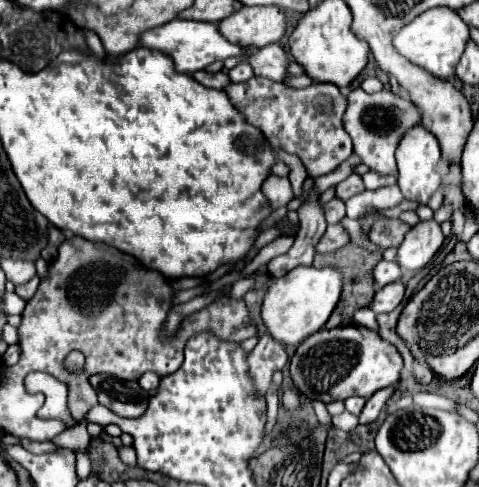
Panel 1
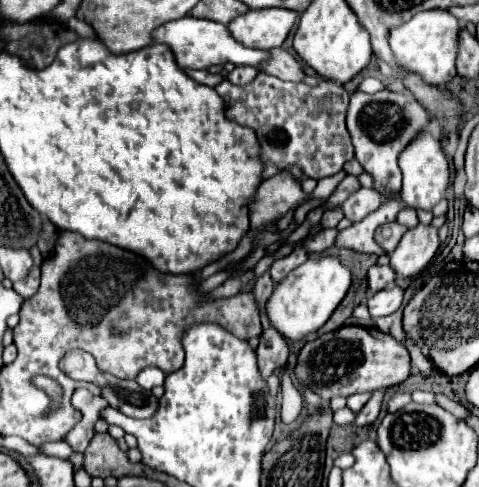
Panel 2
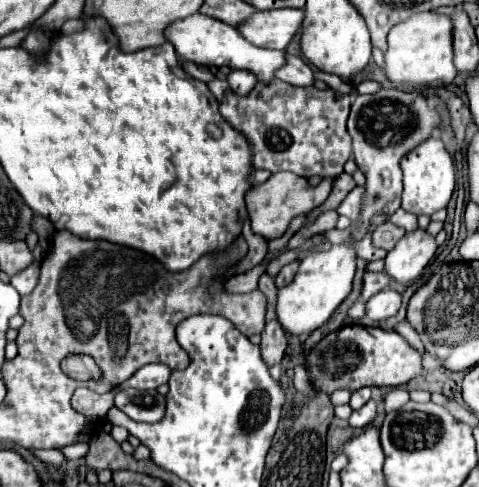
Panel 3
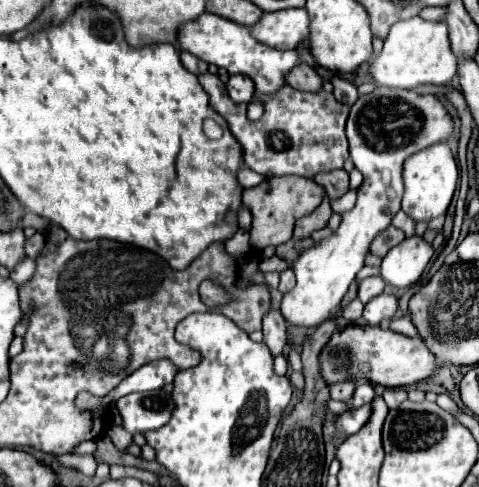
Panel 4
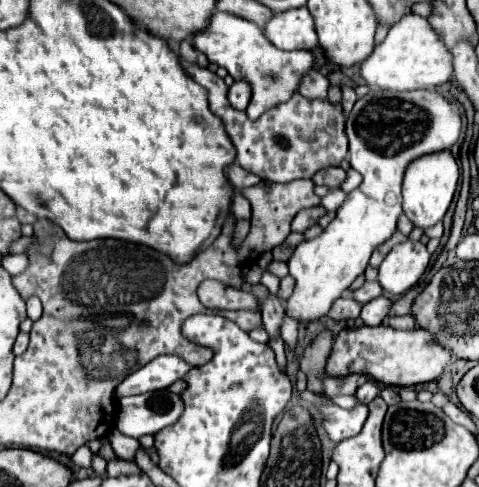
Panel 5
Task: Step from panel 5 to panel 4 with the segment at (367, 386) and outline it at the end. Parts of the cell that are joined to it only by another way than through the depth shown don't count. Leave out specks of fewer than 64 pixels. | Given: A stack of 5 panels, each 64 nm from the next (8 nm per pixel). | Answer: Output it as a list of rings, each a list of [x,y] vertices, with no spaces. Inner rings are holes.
[[[362,382],[356,386],[356,392],[352,396],[352,408],[360,408],[362,404],[368,404],[372,402],[372,398],[376,396],[374,392],[374,386],[370,382]]]

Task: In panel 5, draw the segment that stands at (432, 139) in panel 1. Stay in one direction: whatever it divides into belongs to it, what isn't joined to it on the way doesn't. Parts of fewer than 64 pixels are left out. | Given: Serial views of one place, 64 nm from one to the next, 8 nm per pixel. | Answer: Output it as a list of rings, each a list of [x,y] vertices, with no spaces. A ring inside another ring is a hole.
[[[450,150],[424,154],[424,156],[412,160],[412,164],[408,164],[406,174],[404,174],[404,186],[402,186],[402,194],[404,194],[402,208],[414,226],[430,228],[444,218],[444,214],[454,198],[458,178],[460,178],[460,170],[458,170],[458,164]]]

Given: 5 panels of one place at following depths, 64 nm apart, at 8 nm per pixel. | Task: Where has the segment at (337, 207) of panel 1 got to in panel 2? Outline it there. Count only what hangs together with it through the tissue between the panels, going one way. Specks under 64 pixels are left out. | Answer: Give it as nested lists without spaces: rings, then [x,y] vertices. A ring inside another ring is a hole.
[[[338,206],[338,208],[326,208],[320,224],[322,224],[324,228],[336,228],[336,224],[338,224],[342,218],[344,218],[344,212],[342,212],[340,206]]]

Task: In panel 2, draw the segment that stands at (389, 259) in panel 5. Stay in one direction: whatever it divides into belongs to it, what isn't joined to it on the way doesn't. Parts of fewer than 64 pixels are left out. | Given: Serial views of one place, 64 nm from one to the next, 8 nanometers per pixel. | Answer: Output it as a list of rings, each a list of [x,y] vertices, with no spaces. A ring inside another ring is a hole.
[[[418,224],[404,234],[398,248],[390,254],[390,266],[396,270],[398,276],[414,278],[426,268],[438,246],[438,228],[434,228],[432,224]]]

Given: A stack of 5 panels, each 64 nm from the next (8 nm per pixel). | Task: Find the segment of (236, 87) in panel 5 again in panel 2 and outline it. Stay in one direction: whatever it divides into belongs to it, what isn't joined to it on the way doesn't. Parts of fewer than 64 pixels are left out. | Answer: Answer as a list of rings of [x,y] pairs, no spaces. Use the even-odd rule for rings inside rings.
[[[236,66],[230,74],[228,74],[228,80],[232,84],[248,84],[256,78],[258,70],[254,66]]]

